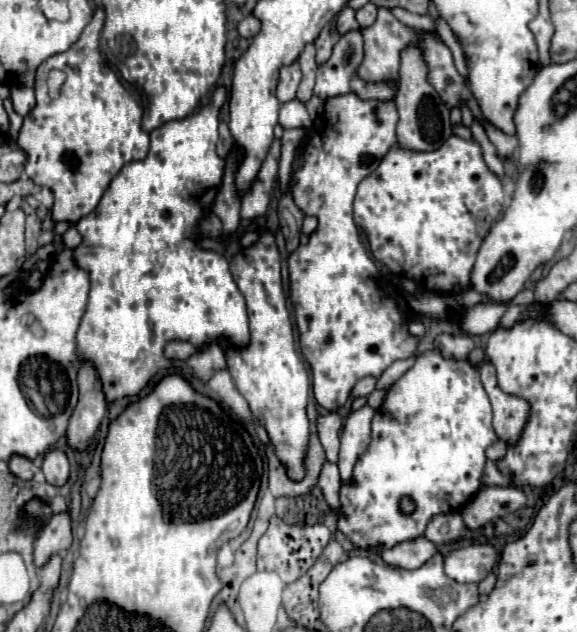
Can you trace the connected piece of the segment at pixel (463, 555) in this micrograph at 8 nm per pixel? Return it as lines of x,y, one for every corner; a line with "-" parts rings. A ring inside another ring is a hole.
474,544
450,552
444,560
448,576
456,582
482,582
498,564
498,550
490,544

